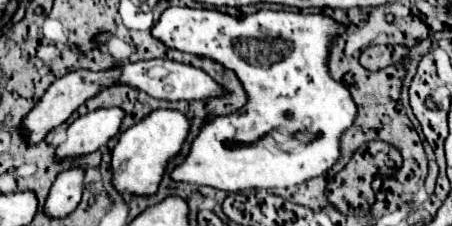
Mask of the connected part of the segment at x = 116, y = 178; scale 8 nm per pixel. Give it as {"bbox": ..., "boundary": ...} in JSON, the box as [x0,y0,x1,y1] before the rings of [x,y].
{"bbox":[112,109,188,197],"boundary":[[[158,109],[152,111],[146,119],[124,131],[118,139],[118,145],[112,151],[112,185],[120,195],[150,197],[158,191],[164,167],[170,157],[174,157],[188,133],[188,117],[180,111]]]}

